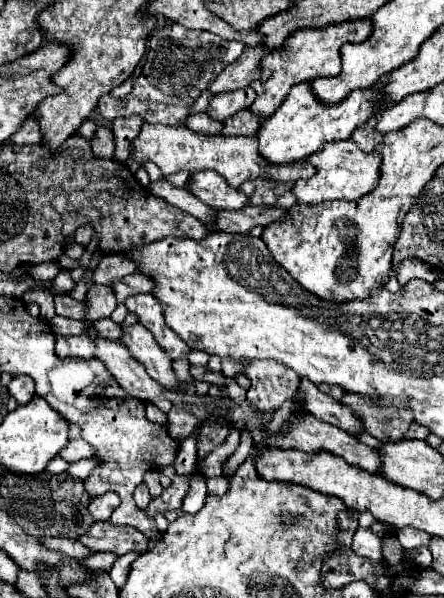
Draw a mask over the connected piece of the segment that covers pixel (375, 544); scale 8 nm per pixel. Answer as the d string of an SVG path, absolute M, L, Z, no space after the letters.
M359 528L355 532L353 552L363 558L371 558L371 562L381 562L381 558L383 558L381 540L369 528Z

